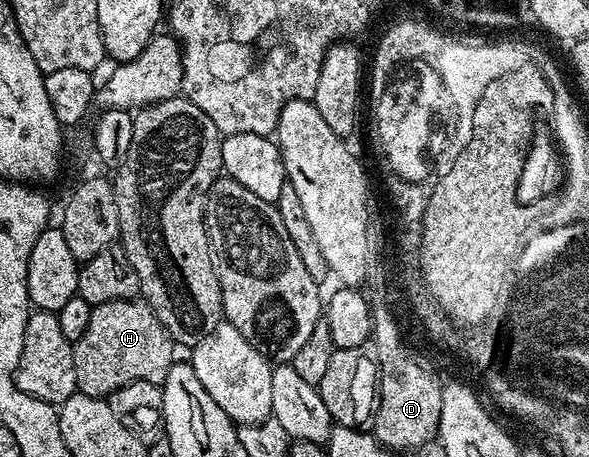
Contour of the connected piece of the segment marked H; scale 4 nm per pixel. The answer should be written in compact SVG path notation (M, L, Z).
M144 299L109 301L93 306L88 319L88 331L84 331L84 335L78 341L73 342L73 346L76 383L78 384L77 392L89 397L106 399L110 393L138 380L147 380L148 383L161 386L169 373L169 369L176 362L174 338L159 323L152 307Z

